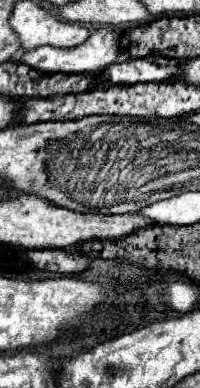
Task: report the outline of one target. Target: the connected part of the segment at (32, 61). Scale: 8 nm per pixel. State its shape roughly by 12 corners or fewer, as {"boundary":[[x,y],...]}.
{"boundary":[[93,32],[75,48],[33,48],[41,72],[101,72],[117,62],[119,34]]}

